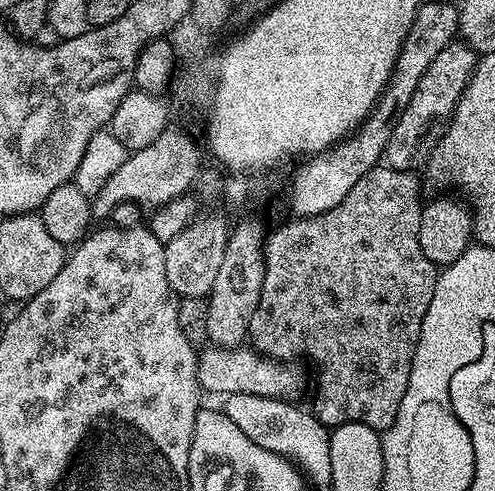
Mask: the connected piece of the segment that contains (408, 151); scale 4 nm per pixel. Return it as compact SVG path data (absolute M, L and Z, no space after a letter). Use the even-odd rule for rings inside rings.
M454 41L427 65L427 73L419 77L419 85L415 85L415 93L411 93L411 101L401 111L401 116L393 124L393 132L387 141L383 155L388 166L397 171L408 171L417 159L417 150L421 142L429 135L433 122L444 124L452 116L453 110L457 108L459 97L463 89L467 89L469 78L473 76L473 70L477 68L478 52L474 51L464 41Z

